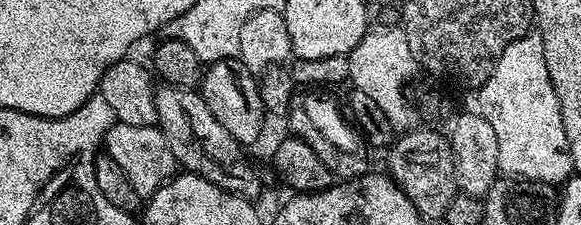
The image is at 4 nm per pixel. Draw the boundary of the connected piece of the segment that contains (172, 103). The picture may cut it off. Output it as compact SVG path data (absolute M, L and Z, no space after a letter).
M162 85L154 92L154 104L158 113L156 125L164 133L179 168L204 177L208 181L212 181L212 185L220 185L220 189L233 195L239 195L242 199L257 200L257 195L262 191L262 179L258 176L257 169L246 160L246 155L242 152L245 151L243 144L238 143L236 137L232 137L232 133L228 133L228 129L224 129L224 125L220 125L220 121L216 121L216 117L212 117L212 109L208 109L201 90Z

